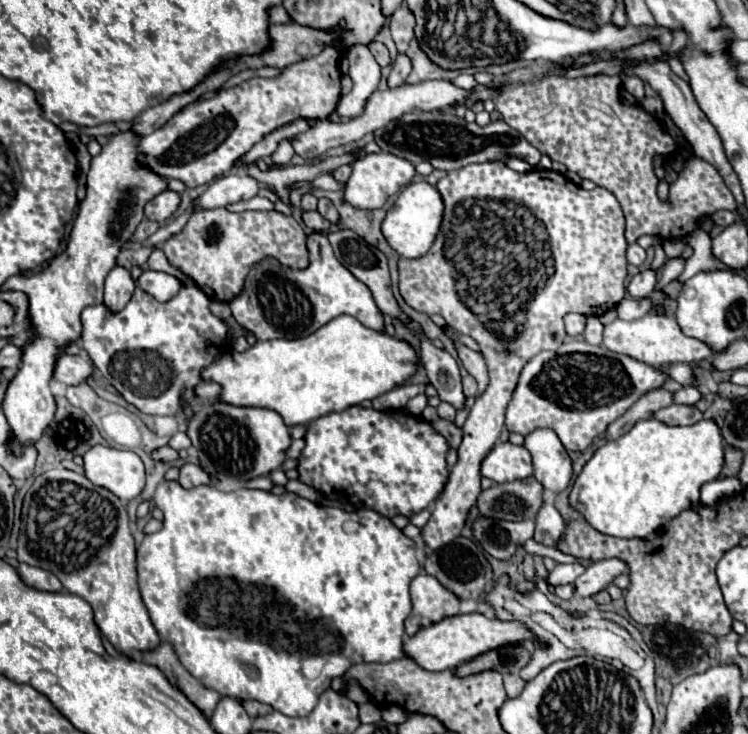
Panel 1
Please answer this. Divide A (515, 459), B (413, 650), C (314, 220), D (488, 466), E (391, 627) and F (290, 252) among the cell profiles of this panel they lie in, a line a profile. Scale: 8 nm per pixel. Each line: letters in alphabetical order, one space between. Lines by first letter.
A D
B
C
E
F

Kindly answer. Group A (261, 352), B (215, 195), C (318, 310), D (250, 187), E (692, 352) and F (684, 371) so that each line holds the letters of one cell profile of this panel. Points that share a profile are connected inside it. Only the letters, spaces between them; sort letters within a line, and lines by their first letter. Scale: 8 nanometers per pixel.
A
B D
C
E
F

